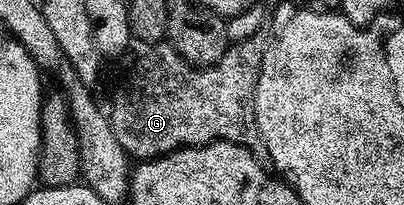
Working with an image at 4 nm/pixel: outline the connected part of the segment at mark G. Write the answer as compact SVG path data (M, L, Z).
M248 38L231 43L226 53L207 68L191 67L169 42L149 45L145 51L135 62L134 69L127 74L126 81L115 90L114 105L108 108L110 125L127 157L137 158L139 161L152 160L180 147L195 148L197 144L210 144L214 140L230 140L249 150L252 158L256 158L262 168L271 167L270 155L262 145L258 123L254 121L254 91L258 71L262 68L262 61L258 58L258 40Z

